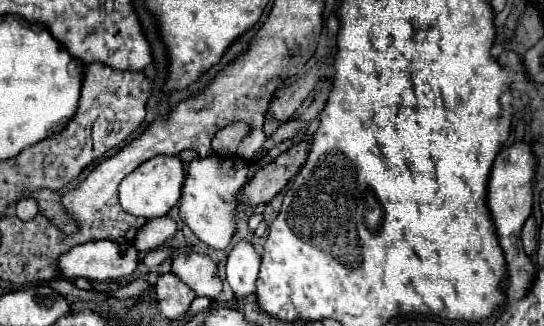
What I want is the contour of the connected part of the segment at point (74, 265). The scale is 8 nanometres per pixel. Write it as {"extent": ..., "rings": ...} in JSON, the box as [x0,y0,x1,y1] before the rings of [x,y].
{"extent":[58,240,136,280],"rings":[[[96,240],[70,248],[64,252],[58,262],[60,278],[88,278],[88,280],[108,280],[122,278],[134,272],[136,268],[136,248],[120,250],[112,240]]]}

